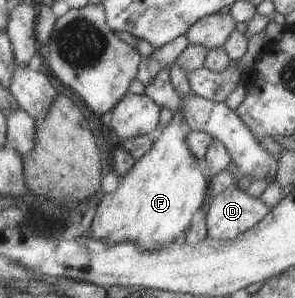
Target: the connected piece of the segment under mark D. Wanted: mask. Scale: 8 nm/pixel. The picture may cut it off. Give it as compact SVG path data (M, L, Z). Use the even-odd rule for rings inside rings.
M237 187L212 196L206 211L206 237L227 240L253 227L270 207Z

